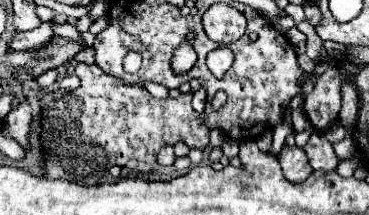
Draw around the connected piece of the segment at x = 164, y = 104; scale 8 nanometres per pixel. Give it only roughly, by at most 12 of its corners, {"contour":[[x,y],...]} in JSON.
{"contour":[[79,62],[47,92],[45,176],[93,186],[203,150],[191,92],[161,100]]}

